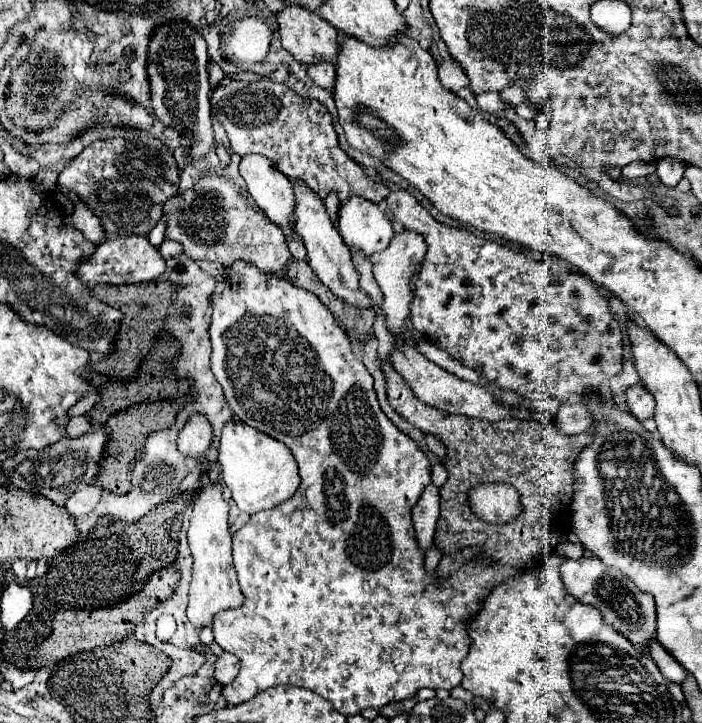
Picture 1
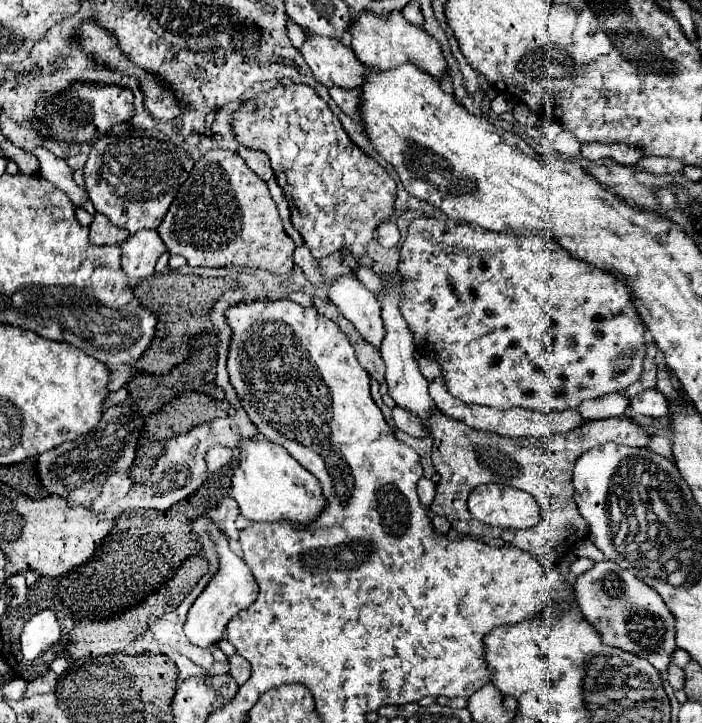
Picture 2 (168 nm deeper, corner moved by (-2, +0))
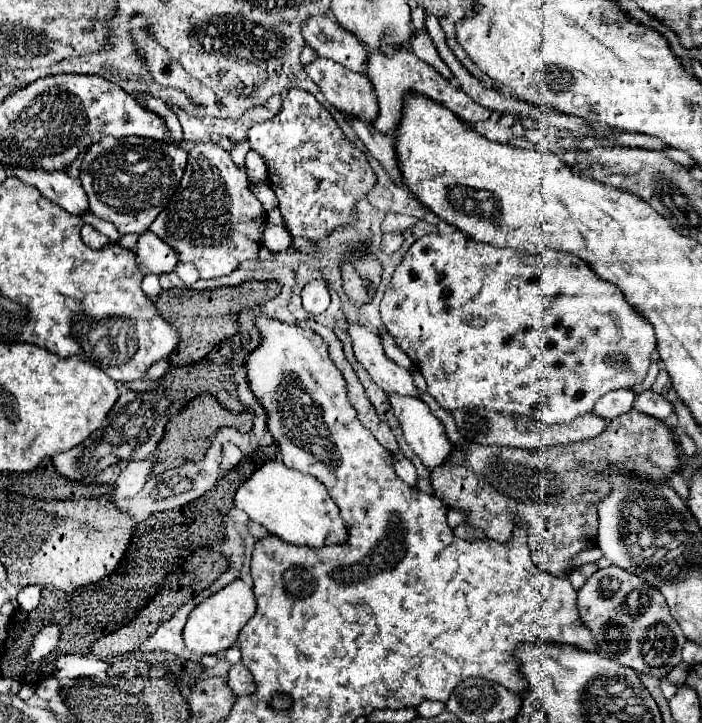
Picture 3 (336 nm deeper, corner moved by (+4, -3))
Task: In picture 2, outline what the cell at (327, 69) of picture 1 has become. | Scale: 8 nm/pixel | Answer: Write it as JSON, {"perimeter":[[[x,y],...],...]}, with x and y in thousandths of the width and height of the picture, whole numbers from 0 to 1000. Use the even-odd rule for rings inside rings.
{"perimeter":[[[473,120],[470,123],[470,131],[473,131],[473,137],[479,140],[479,145],[496,159],[496,162],[501,162],[501,165],[513,165],[513,142],[516,142],[516,137],[513,137],[513,126],[499,126],[499,123],[484,123],[484,120]]]}

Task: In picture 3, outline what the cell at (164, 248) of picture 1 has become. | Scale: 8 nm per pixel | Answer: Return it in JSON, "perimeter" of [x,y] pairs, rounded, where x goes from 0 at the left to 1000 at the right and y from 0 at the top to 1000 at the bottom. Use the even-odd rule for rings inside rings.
{"perimeter":[[[254,365],[248,376],[251,376],[265,393],[274,393],[276,387],[282,387],[282,376],[279,376],[276,368],[271,368],[271,365]]]}

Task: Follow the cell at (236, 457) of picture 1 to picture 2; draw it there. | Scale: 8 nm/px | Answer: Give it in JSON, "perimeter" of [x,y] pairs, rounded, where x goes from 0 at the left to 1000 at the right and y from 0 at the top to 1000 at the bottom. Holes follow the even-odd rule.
{"perimeter":[[[373,604],[342,610],[342,643],[333,649],[328,685],[345,704],[345,712],[356,721],[393,723],[407,721],[416,726],[439,726],[450,721],[464,704],[456,665],[436,651],[410,624]]]}

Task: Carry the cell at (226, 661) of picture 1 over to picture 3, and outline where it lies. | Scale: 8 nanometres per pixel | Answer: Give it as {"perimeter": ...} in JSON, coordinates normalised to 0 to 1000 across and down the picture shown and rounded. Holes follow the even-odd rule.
{"perimeter":[[[339,916],[339,918],[333,918],[333,921],[328,924],[325,949],[328,949],[328,954],[330,954],[336,963],[356,960],[356,954],[362,952],[362,946],[359,946],[359,932],[350,927],[350,921],[348,921],[345,916]]]}

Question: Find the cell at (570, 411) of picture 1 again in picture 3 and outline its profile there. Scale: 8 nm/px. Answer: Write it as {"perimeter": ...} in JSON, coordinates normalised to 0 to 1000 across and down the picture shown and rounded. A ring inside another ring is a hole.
{"perimeter":[[[889,537],[889,539],[875,539],[875,542],[866,542],[860,545],[849,559],[846,559],[846,567],[843,573],[855,575],[855,578],[863,578],[863,581],[872,581],[889,570],[897,570],[900,567],[900,556],[903,556],[903,542]]]}

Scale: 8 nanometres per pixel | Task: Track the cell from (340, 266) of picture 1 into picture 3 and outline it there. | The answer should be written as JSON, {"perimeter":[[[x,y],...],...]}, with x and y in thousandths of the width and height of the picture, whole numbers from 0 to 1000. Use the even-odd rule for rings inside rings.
{"perimeter":[[[493,445],[493,456],[501,467],[507,498],[521,509],[530,526],[547,542],[570,542],[570,545],[593,545],[595,539],[587,528],[587,520],[578,509],[567,506],[547,490],[541,465],[510,445]]]}

